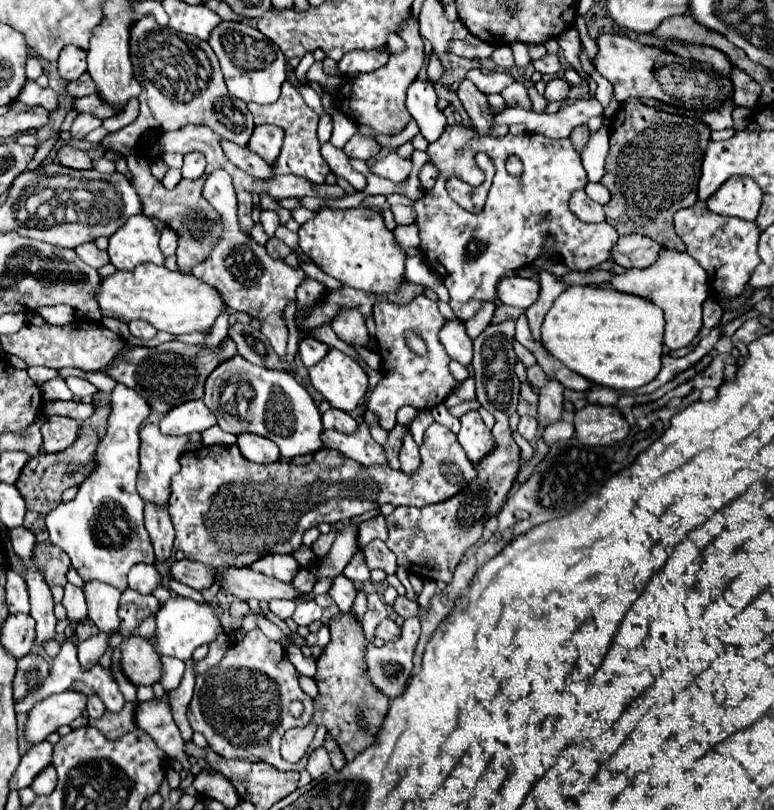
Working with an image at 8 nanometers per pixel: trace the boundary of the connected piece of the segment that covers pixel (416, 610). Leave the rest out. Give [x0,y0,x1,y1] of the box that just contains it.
[394,597,420,619]

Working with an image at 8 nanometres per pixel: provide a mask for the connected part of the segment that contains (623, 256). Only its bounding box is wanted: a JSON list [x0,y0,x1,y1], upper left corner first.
[610,235,660,269]

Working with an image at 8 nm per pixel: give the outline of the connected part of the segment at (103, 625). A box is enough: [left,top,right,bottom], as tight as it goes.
[84,583,121,633]

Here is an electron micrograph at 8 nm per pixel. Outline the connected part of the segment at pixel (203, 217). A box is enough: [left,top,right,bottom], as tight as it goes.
[128,155,220,273]

